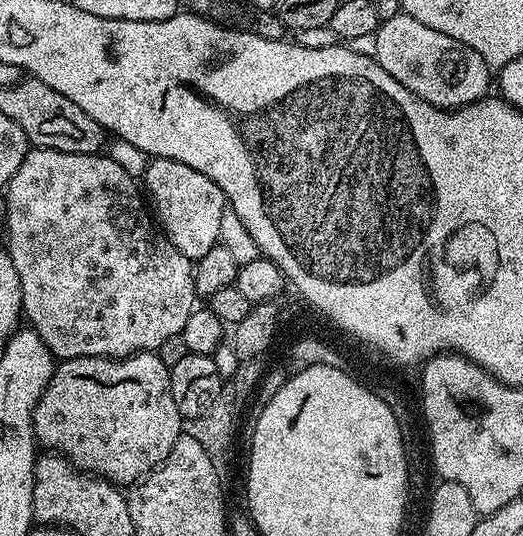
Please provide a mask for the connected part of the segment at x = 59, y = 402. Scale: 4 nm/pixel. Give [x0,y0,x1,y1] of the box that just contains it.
[32,352,184,488]

